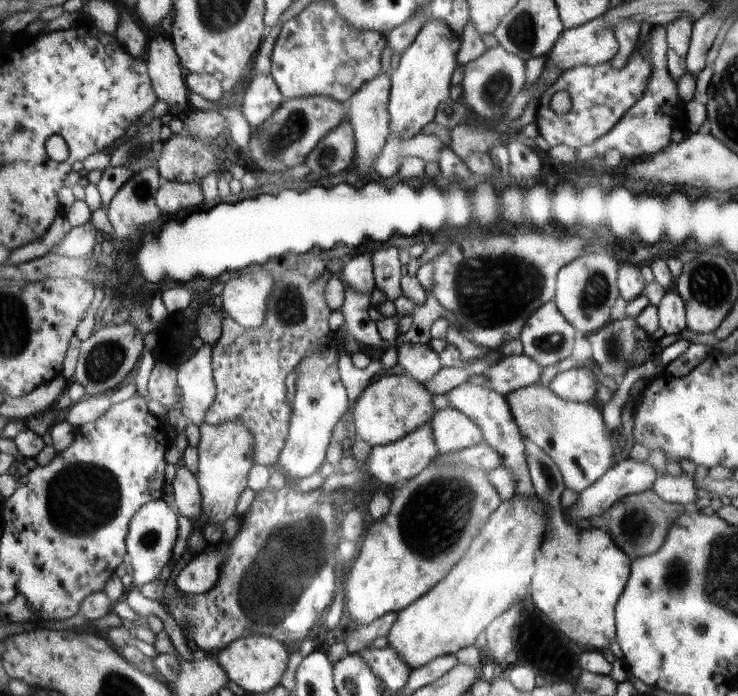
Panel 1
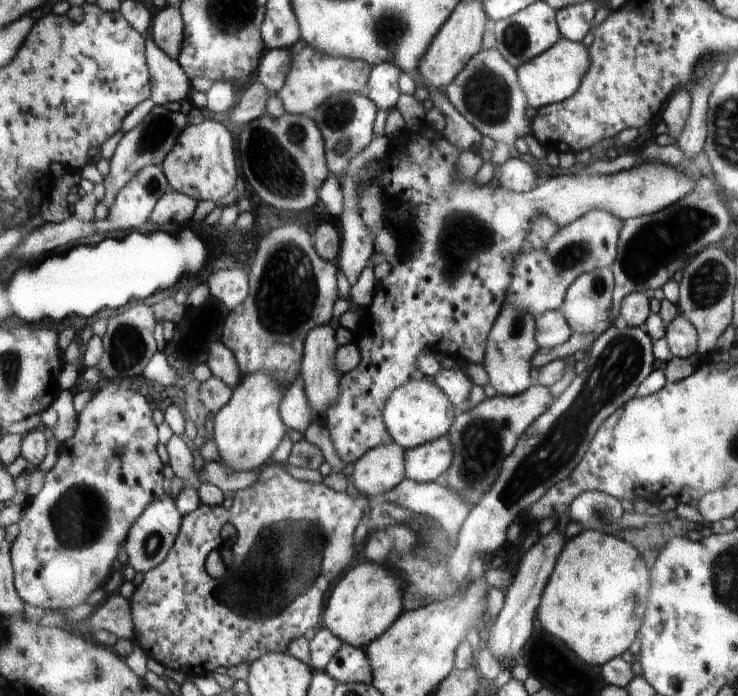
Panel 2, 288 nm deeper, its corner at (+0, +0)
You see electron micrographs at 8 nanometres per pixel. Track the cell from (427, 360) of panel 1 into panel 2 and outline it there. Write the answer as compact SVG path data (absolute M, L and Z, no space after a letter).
M461 368L441 370L433 380L451 396L451 400L455 402L459 414L463 414L463 412L467 412L467 410L473 408L473 404L471 404L471 394L473 394L475 384L473 384L471 378L465 374L465 370L461 370Z

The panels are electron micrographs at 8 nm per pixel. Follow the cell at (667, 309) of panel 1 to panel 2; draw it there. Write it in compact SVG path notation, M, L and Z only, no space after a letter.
M681 314L667 324L663 338L667 340L673 358L687 358L697 352L699 344L697 330L695 326L691 326L691 322L687 322L687 318L681 318Z

